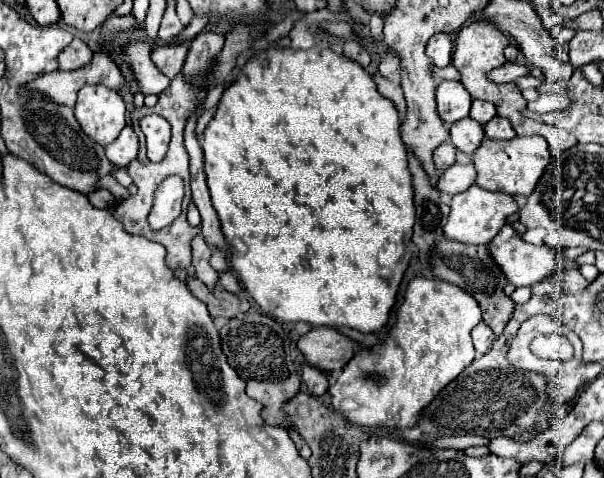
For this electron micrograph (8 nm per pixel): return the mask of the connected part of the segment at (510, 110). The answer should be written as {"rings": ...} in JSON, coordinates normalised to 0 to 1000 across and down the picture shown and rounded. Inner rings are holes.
{"rings":[[[780,46],[776,54],[763,59],[760,71],[757,71],[757,84],[753,84],[753,105],[750,105],[750,126],[747,126],[747,134],[763,155],[763,176],[780,197],[780,205],[793,205],[793,209],[816,213],[820,226],[823,226],[823,238],[833,243],[833,247],[839,247],[849,259],[849,272],[856,276],[856,285],[879,285],[879,280],[899,285],[906,293],[909,310],[912,310],[912,322],[916,326],[942,314],[945,305],[955,301],[952,285],[935,285],[935,276],[929,276],[922,264],[906,264],[906,259],[896,259],[896,255],[866,247],[863,230],[871,226],[873,209],[866,205],[863,188],[851,174],[823,176],[806,163],[806,155],[816,142],[826,142],[826,138],[833,138],[839,130],[836,117],[833,117],[833,100],[839,92],[843,92],[843,79],[833,67],[826,67],[816,50]]]}

